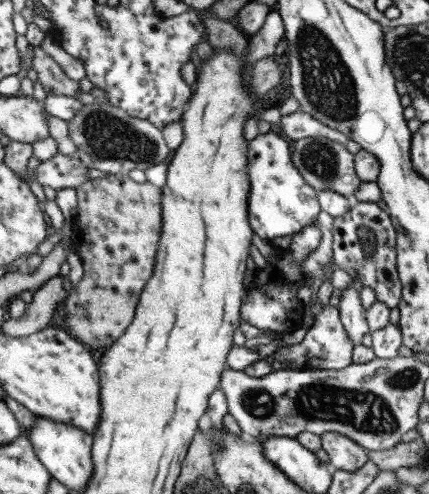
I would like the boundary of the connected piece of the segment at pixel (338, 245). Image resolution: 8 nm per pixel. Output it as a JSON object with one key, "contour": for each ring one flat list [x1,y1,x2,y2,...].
{"contour":[[352,201,348,210,339,217,332,218,332,262,336,269,345,271,353,282,373,290,374,299,393,309,401,299,401,284,396,270,396,233,389,214,381,210,375,202]]}

